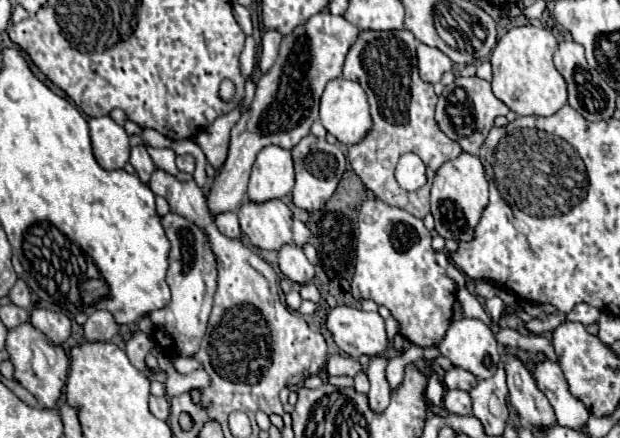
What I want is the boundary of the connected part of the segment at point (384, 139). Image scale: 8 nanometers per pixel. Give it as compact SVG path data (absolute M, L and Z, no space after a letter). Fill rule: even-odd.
M409 29L363 31L357 43L347 53L343 77L357 81L363 87L369 97L373 115L373 129L369 131L369 135L361 143L349 147L349 163L353 171L361 177L365 187L371 189L381 201L423 219L429 213L429 189L437 169L443 163L459 157L461 147L459 143L445 137L445 133L435 123L437 95L433 91L433 85L425 83L419 77L415 43L417 41ZM411 151L419 155L427 165L427 183L413 193L401 189L399 183L393 179L399 157Z

